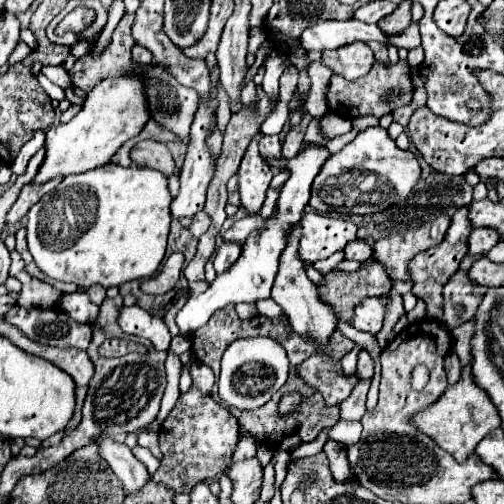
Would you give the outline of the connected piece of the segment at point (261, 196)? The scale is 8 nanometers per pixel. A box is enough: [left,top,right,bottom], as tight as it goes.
[239,133,273,215]

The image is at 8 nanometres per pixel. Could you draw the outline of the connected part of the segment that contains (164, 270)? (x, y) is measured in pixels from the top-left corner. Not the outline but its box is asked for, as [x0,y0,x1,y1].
[141,253,184,295]

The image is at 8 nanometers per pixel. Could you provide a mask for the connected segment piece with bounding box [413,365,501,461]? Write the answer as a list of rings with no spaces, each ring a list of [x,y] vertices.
[[[467,365],[463,367],[459,381],[455,385],[449,385],[437,399],[437,403],[427,405],[421,413],[415,413],[413,425],[417,425],[417,429],[421,429],[421,433],[425,433],[427,437],[433,437],[433,441],[441,445],[441,449],[449,451],[455,457],[455,461],[465,461],[475,453],[475,447],[485,435],[501,427],[501,417],[489,395],[479,385],[475,385],[471,365]]]

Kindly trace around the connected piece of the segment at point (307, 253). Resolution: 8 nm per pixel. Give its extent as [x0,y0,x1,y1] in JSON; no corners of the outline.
[299,211,357,263]

